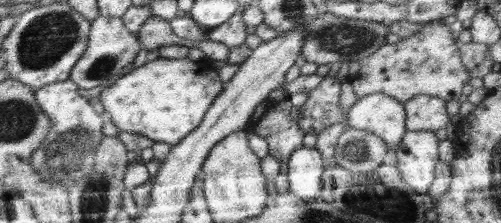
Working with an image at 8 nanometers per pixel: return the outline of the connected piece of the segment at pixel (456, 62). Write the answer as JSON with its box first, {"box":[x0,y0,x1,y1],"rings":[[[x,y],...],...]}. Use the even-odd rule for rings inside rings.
{"box":[348,22,471,103],"rings":[[[443,22],[422,24],[422,29],[398,43],[386,43],[368,58],[349,63],[348,81],[358,98],[374,93],[391,95],[405,103],[416,95],[430,95],[449,100],[463,99],[462,88],[471,76],[461,61],[460,44],[450,27]]]}

